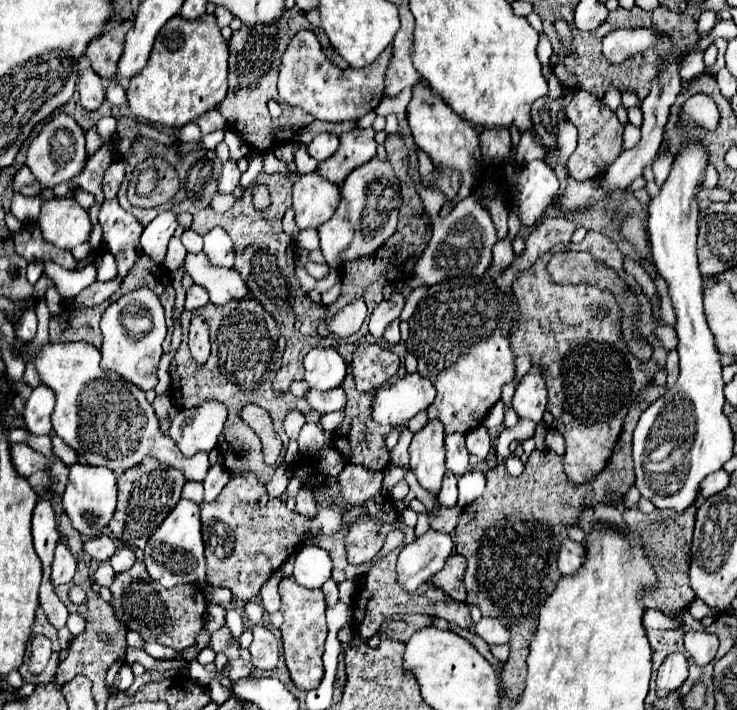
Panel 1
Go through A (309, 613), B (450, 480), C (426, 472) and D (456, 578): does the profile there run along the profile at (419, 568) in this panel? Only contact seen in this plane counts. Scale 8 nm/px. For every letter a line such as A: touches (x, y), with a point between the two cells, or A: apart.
A: apart
B: apart
C: apart
D: touches (440, 569)

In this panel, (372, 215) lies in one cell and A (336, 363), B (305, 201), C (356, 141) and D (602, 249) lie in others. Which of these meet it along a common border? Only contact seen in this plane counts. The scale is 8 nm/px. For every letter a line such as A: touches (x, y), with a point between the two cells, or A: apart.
A: apart
B: touches (336, 208)
C: touches (356, 168)
D: apart

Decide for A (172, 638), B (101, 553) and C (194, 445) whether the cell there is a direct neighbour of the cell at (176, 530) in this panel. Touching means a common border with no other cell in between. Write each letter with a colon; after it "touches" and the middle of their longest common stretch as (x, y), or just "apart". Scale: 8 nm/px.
A: touches (165, 586)
B: apart
C: apart

